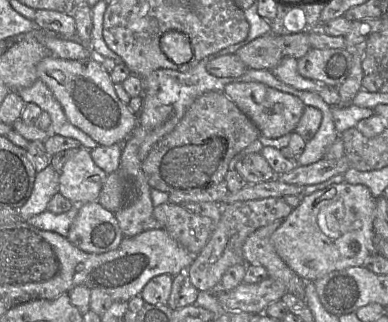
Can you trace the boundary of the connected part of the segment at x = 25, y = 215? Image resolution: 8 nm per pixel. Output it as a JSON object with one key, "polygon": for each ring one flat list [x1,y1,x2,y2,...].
{"polygon":[[52,165,37,172,29,199,18,209,20,219,27,221,30,217,46,211,48,202,58,192,58,186,59,173]]}

